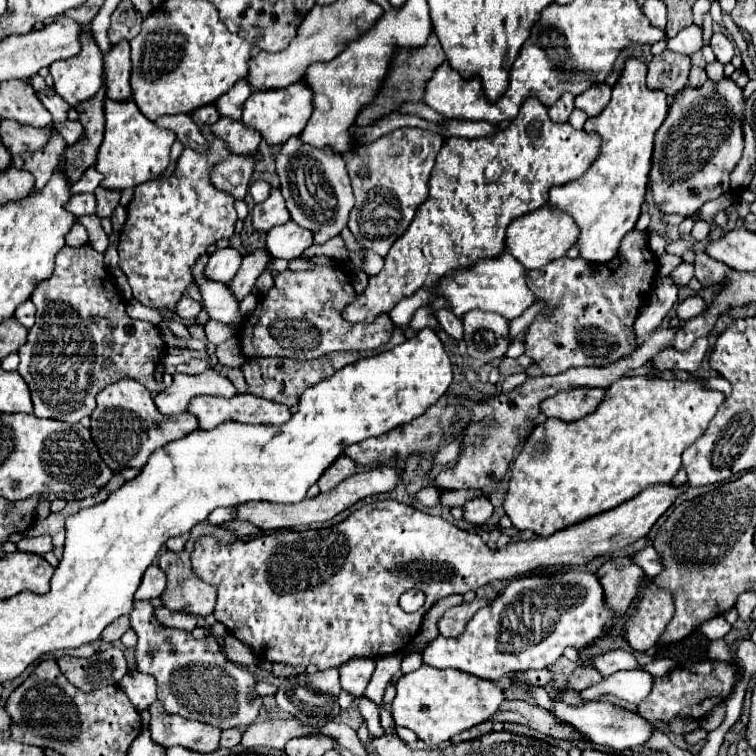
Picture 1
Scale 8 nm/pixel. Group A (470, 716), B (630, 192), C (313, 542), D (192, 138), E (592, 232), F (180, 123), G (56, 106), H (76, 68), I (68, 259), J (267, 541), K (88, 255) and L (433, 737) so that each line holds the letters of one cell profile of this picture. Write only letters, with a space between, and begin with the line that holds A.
A L
B E
C J
D F
G
H
I K

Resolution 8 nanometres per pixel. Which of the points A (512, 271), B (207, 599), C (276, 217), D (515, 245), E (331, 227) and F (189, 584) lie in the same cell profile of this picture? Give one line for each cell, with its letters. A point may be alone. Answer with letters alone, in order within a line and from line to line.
A
B F
C
D
E

